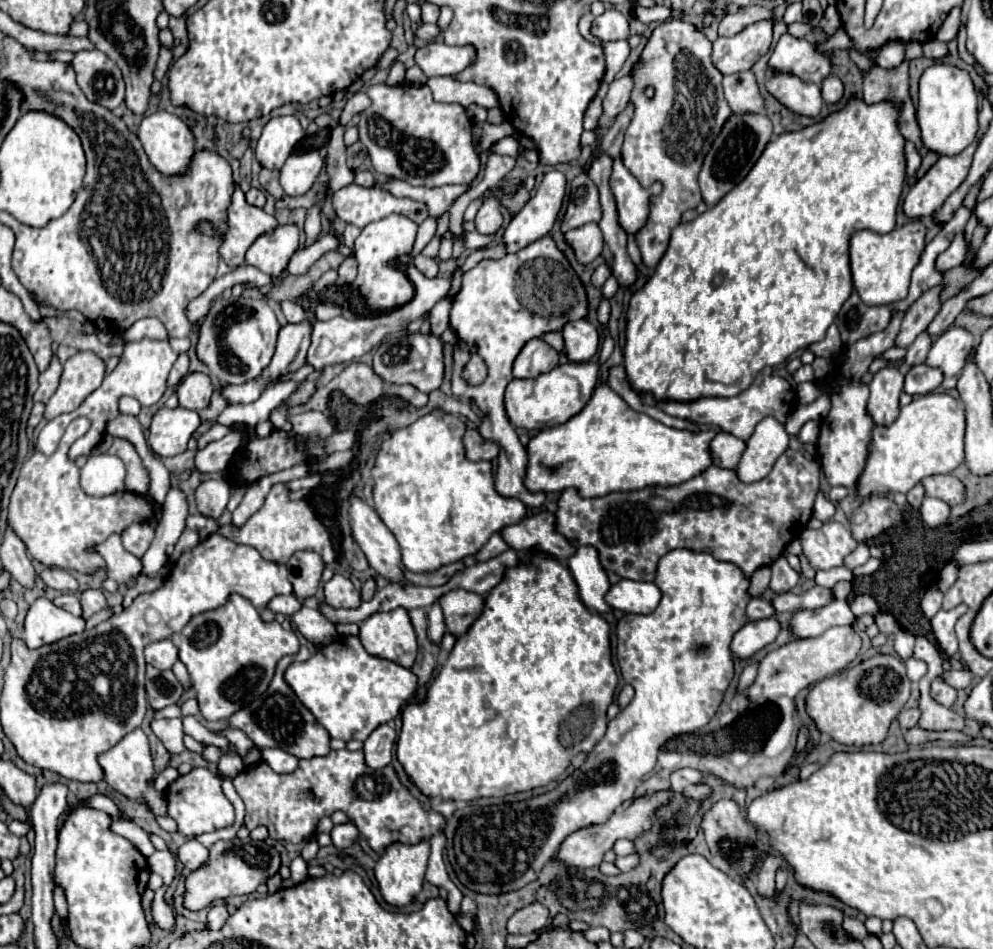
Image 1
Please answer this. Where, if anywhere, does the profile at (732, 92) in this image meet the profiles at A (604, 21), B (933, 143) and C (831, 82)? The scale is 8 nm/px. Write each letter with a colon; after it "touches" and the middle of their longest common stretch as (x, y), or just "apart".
A: apart
B: apart
C: apart

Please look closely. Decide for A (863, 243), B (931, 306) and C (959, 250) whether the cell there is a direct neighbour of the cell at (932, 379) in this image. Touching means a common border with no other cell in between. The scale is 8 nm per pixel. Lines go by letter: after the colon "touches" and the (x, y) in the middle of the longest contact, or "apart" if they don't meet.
A: apart
B: apart
C: apart

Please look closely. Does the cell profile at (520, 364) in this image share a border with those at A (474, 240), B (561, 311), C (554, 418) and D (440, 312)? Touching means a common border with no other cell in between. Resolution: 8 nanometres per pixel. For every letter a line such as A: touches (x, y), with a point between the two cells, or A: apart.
A: apart
B: touches (519, 353)
C: touches (536, 376)
D: apart

